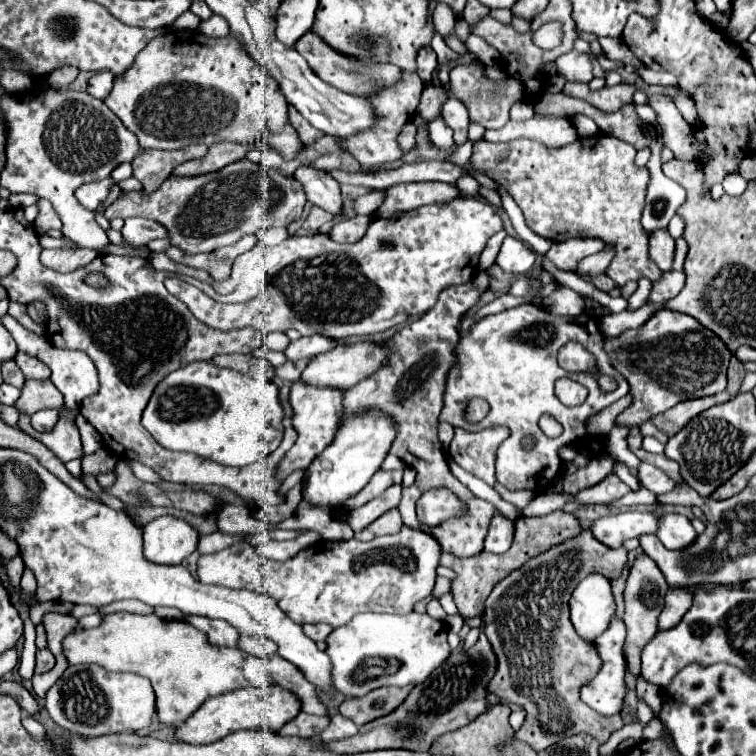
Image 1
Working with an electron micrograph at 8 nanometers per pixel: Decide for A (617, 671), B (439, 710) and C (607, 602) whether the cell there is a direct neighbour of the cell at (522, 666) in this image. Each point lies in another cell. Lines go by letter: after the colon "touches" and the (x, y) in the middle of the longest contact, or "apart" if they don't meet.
A: touches (588, 682)
B: touches (495, 666)
C: touches (569, 608)

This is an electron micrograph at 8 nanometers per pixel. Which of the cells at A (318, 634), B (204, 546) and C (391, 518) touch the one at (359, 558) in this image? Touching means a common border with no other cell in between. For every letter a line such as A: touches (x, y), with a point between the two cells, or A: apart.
A: touches (319, 622)
B: touches (221, 548)
C: touches (378, 536)

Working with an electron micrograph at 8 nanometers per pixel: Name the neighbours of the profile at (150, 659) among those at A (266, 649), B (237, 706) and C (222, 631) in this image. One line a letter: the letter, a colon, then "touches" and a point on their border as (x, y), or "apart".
A: touches (251, 654)
B: touches (223, 694)
C: touches (208, 639)

